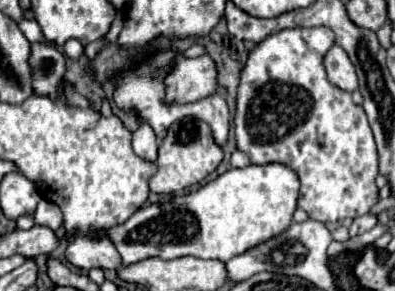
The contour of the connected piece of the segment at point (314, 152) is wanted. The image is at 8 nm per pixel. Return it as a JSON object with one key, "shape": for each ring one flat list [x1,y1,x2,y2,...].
{"shape":[[291,28,267,36,247,56,245,68,239,74,237,110,235,110,235,140,237,150,245,152,253,164,279,162,293,168,301,180,297,206,317,222,339,222,347,216,357,218,369,212,377,202,377,148,361,106,355,106,351,94,339,90,327,80,323,58,335,44,331,28]]}

